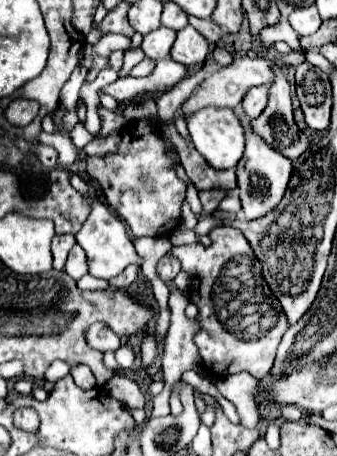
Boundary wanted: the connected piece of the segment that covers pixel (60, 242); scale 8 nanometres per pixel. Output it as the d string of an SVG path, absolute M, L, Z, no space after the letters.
M63 234L63 236L55 236L53 238L53 248L51 248L51 252L53 252L53 268L55 270L63 270L63 266L65 266L65 260L67 260L67 254L69 254L69 250L71 250L71 246L75 244L75 236L67 236L67 234Z

